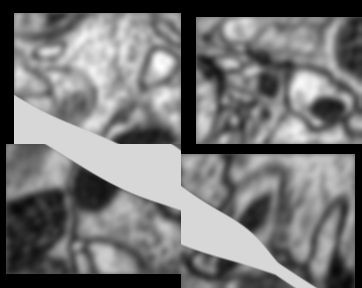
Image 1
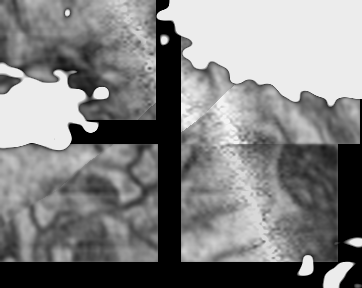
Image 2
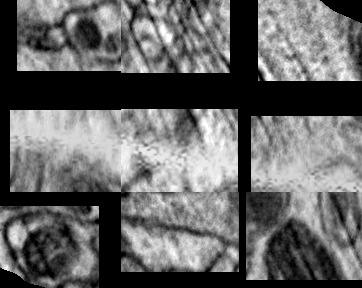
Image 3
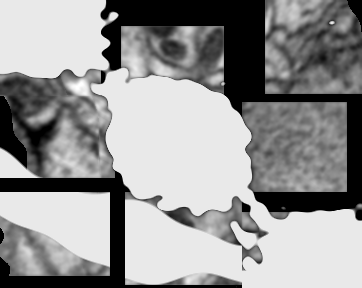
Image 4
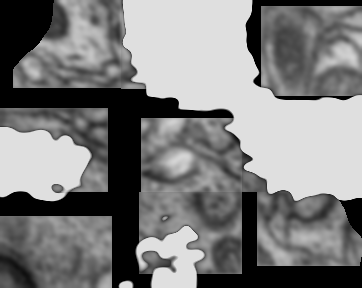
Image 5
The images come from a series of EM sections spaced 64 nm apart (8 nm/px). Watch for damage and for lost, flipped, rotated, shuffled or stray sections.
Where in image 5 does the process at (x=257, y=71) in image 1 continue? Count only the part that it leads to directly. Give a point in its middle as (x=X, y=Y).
(x=95, y=115)

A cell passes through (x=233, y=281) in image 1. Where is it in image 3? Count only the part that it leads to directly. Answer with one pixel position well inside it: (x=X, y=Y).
(x=78, y=229)

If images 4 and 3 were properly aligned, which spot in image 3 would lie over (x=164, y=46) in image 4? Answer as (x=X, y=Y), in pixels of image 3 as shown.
(x=108, y=47)

